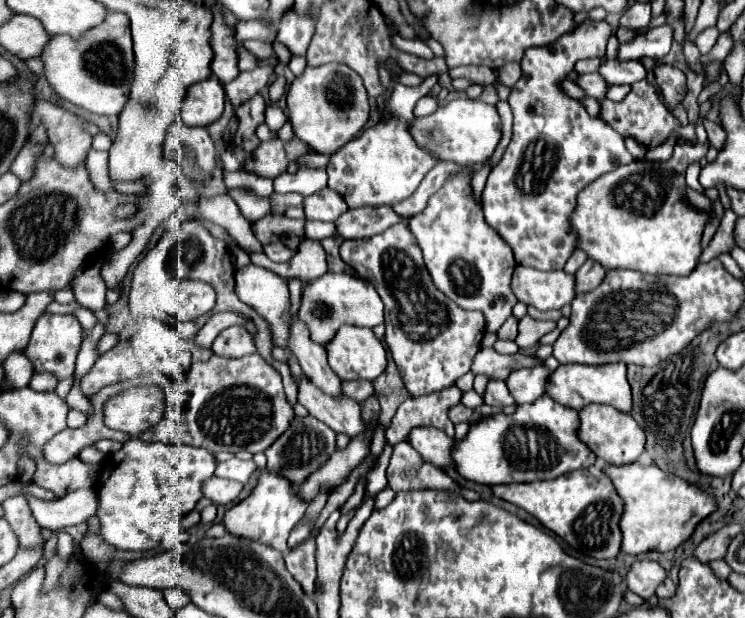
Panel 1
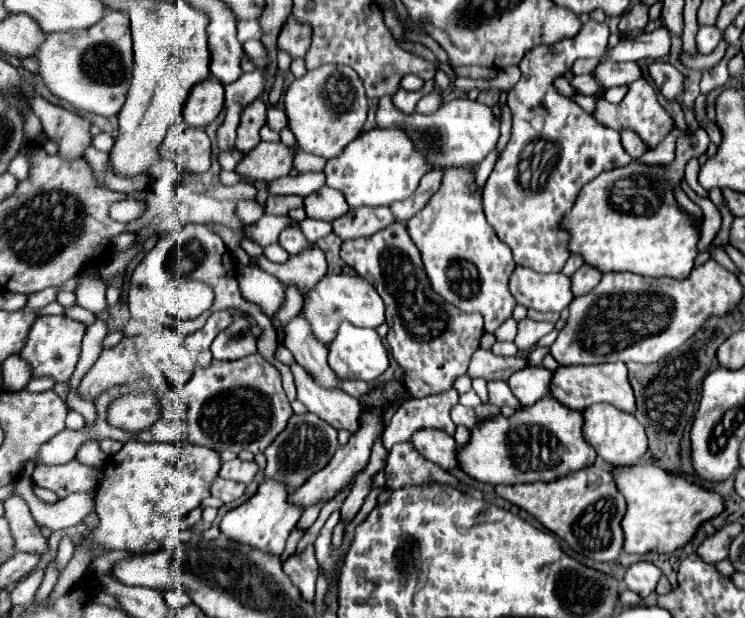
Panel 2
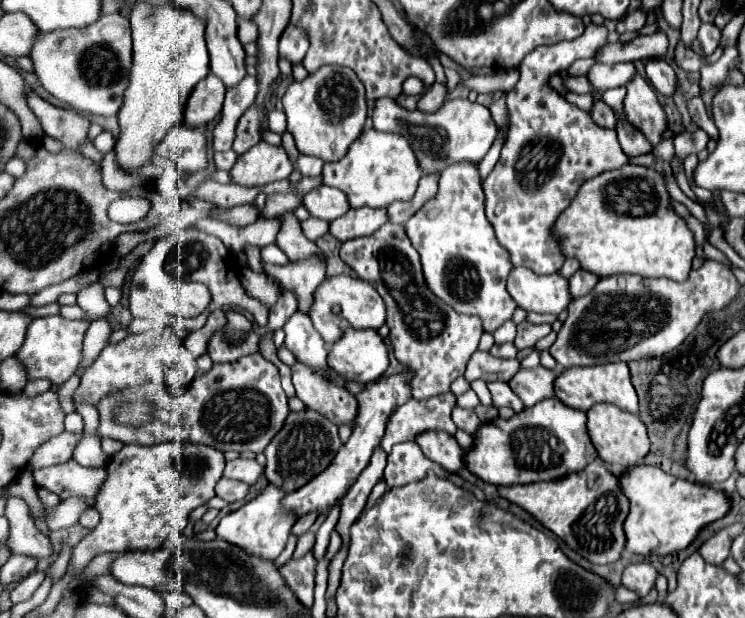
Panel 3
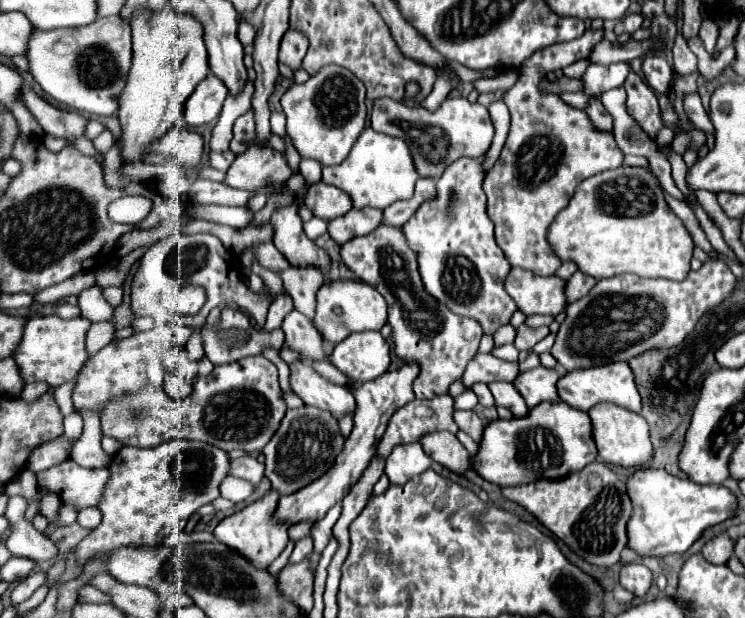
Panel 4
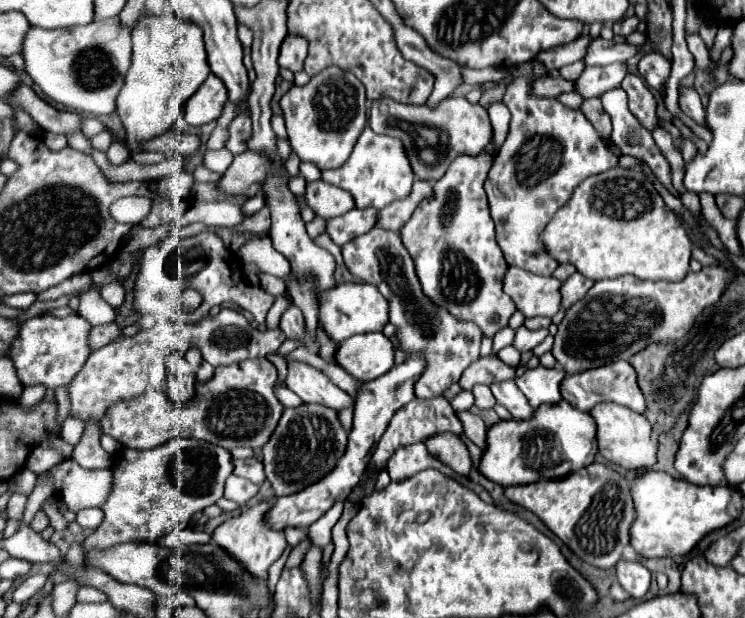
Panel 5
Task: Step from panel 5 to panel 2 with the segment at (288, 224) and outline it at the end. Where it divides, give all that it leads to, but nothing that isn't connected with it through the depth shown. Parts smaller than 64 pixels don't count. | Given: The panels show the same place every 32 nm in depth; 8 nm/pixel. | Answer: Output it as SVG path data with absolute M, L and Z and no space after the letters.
M288 228L280 234L280 244L282 248L286 248L292 256L302 252L304 248L308 248L308 240L304 238L304 234L298 228Z

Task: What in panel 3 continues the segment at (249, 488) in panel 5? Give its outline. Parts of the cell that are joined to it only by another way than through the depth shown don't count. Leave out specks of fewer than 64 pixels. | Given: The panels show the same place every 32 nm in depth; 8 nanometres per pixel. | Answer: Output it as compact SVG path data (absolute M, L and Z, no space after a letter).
M220 478L218 484L216 484L216 496L220 496L226 502L242 500L246 494L248 494L248 484L244 484L244 482Z

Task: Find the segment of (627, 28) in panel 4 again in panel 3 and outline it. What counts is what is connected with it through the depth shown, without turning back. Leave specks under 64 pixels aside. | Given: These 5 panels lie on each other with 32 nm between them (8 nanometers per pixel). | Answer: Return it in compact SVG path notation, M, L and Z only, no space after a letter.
M636 8L636 10L628 12L628 14L620 20L618 28L620 28L620 32L624 32L624 30L628 30L628 32L638 32L644 24L646 24L646 12L644 12L642 8Z

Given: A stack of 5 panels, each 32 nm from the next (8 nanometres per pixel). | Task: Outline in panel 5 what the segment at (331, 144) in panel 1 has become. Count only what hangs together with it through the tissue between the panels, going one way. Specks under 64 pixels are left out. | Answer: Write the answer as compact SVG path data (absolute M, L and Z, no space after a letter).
M324 68L324 72L312 76L306 86L294 84L282 96L280 106L292 150L300 160L314 162L320 170L342 166L366 126L364 84L360 84L352 72L344 72L342 68Z

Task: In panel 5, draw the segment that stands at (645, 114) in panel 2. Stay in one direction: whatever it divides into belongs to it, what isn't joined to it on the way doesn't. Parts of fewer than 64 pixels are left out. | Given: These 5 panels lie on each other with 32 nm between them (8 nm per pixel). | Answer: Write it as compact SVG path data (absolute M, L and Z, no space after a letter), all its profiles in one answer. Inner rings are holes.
M628 74L622 82L626 94L628 94L628 108L638 118L638 122L648 130L660 128L660 120L656 114L656 98L652 96L650 88L640 80L636 74ZM588 98L588 100L582 104L580 110L584 112L584 116L588 116L588 120L590 120L592 126L598 130L598 134L600 134L603 139L608 140L610 148L612 148L614 152L620 153L619 148L611 139L612 120L610 120L608 112L602 108L600 98Z

